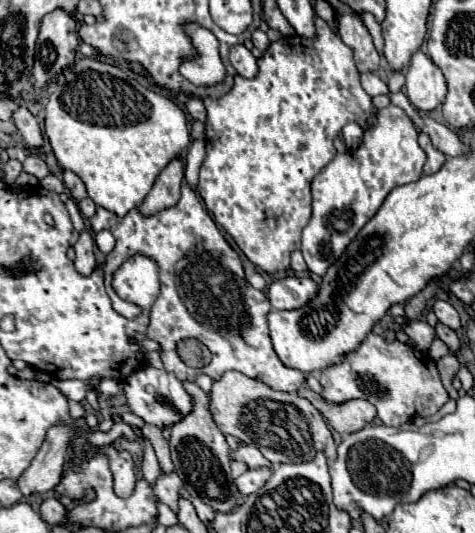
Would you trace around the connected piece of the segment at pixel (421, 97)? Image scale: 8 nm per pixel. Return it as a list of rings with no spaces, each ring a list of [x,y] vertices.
[[[417,50],[411,56],[407,74],[405,74],[405,92],[411,104],[421,112],[433,112],[447,94],[447,82],[441,70],[433,64],[429,56]]]

